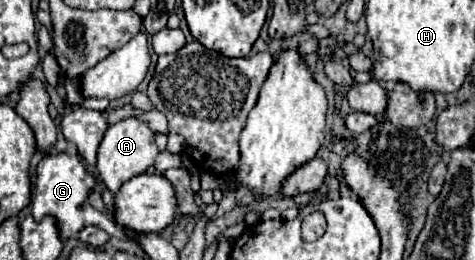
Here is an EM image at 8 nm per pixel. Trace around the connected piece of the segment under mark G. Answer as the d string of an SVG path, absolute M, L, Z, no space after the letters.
M45 154L43 160L37 166L37 190L35 198L31 202L31 214L35 220L43 220L45 216L55 216L55 224L59 224L59 238L65 242L85 226L99 226L103 228L109 236L115 236L119 240L133 240L125 230L121 230L109 214L103 214L95 210L93 206L87 204L89 192L95 188L97 178L93 172L87 170L85 162L79 156L69 156L69 154Z

